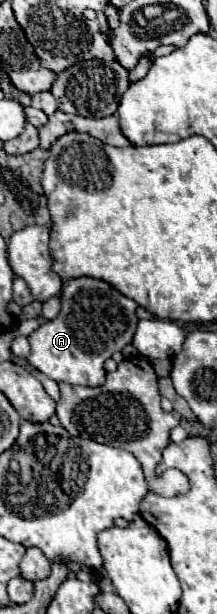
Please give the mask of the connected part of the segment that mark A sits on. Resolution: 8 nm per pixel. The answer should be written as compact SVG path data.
M68 280L62 288L62 310L58 318L44 322L28 336L32 352L26 360L32 368L54 382L72 386L102 386L106 380L104 362L132 342L138 324L136 308L134 300L126 298L102 280Z

